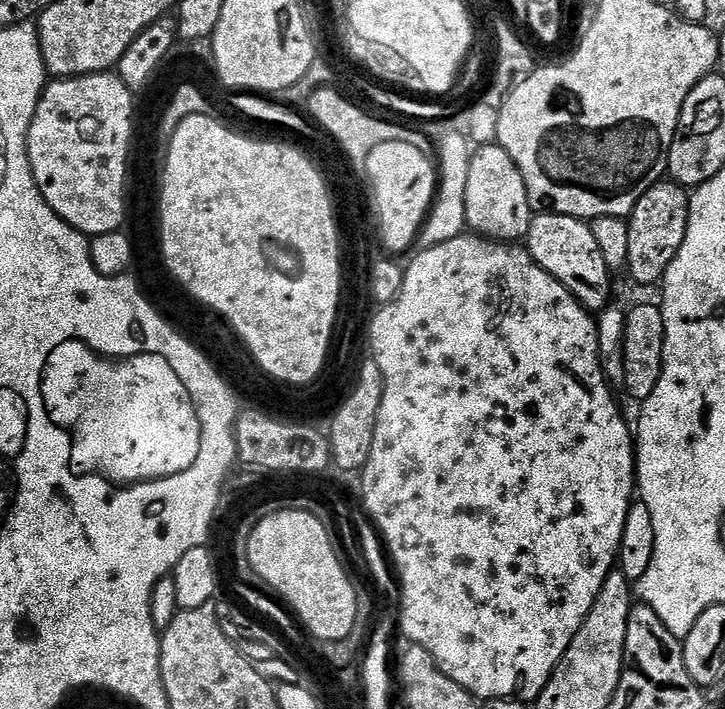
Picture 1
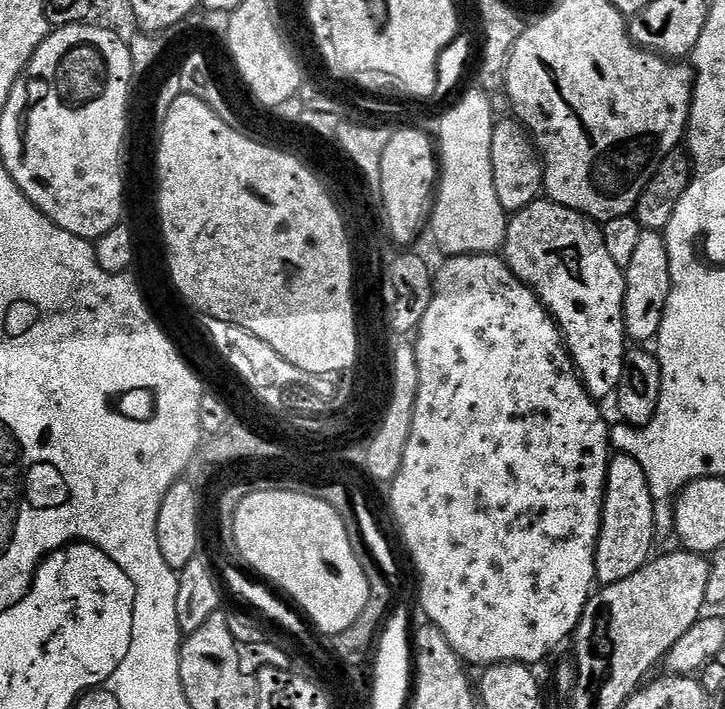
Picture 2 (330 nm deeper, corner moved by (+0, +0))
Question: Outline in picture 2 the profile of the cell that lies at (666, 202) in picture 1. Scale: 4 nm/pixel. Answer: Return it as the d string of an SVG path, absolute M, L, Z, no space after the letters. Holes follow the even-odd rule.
M641 231L630 266L624 269L624 335L629 341L636 340L632 342L640 346L655 341L671 293L670 254L664 237L659 232Z

